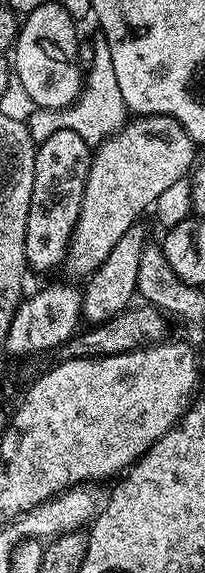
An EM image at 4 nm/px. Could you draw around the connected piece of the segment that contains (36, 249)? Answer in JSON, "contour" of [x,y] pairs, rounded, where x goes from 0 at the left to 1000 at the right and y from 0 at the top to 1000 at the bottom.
{"contour":[[[307,225],[176,255],[161,337],[141,344],[122,407],[122,449],[156,475],[249,473],[283,459],[293,464],[322,454],[346,429],[346,408],[366,405],[415,344],[449,269],[454,257],[356,225]]]}

